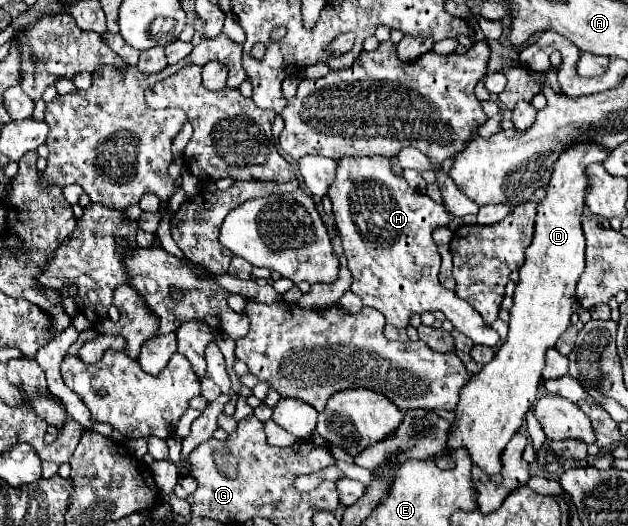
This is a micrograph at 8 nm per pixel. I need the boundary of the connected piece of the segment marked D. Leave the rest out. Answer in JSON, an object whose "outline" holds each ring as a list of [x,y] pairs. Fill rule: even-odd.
{"outline":[[[578,142],[568,146],[552,166],[546,198],[538,204],[534,238],[526,250],[526,262],[520,268],[514,306],[510,308],[508,340],[498,348],[492,362],[460,390],[456,420],[450,426],[446,448],[442,454],[434,456],[440,468],[452,468],[454,450],[464,448],[474,466],[490,476],[500,474],[500,456],[512,436],[520,432],[526,412],[534,406],[546,350],[556,344],[570,324],[572,304],[576,302],[574,288],[584,270],[584,234],[580,218],[584,212],[584,194],[588,190],[586,168],[588,164],[602,164],[608,154],[610,150],[596,142]]]}

